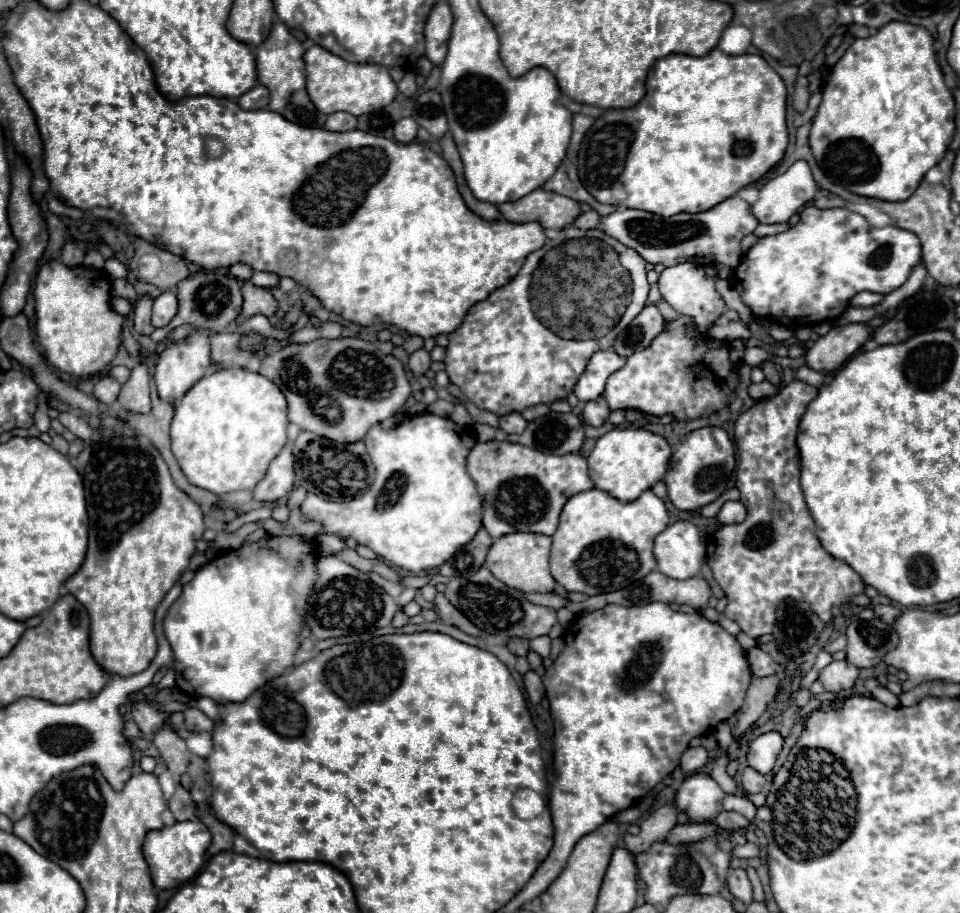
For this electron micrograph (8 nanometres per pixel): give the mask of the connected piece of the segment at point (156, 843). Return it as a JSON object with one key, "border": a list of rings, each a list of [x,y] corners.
{"border":[[[199,820],[175,822],[173,826],[165,826],[161,830],[151,830],[143,842],[143,856],[151,870],[153,884],[159,890],[173,890],[173,888],[179,888],[185,882],[193,880],[205,862],[203,856],[205,856],[205,850],[209,844],[211,844],[211,832]]]}

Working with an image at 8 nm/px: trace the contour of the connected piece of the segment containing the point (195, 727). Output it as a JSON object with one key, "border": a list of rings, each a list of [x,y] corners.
{"border":[[[185,708],[185,724],[183,728],[187,728],[189,732],[213,732],[215,722],[211,718],[207,718],[201,710],[197,708]]]}

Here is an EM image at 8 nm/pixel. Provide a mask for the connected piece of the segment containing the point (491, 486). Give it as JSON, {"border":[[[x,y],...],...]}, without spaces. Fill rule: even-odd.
{"border":[[[497,440],[473,446],[467,456],[467,474],[475,480],[477,492],[483,498],[483,528],[491,538],[501,538],[511,532],[553,536],[565,502],[571,496],[593,488],[583,456],[543,454],[521,444]]]}

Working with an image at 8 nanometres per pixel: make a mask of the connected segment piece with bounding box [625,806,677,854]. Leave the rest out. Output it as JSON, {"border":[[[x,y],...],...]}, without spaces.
{"border":[[[661,806],[641,822],[641,832],[637,836],[625,836],[625,848],[631,854],[641,854],[651,844],[663,842],[675,824],[677,824],[675,806]]]}

